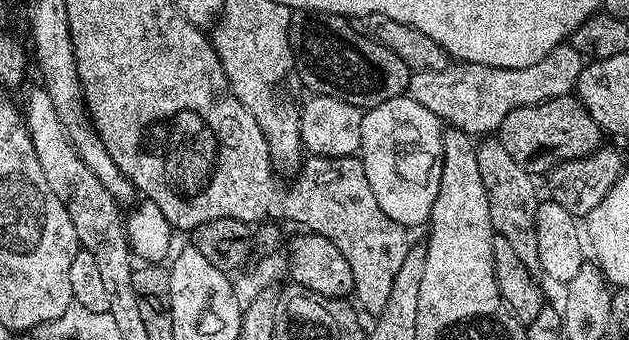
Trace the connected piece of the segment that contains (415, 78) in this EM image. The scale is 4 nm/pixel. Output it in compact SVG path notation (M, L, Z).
M563 43L544 55L540 63L532 63L523 69L453 62L442 71L415 71L410 76L406 93L451 128L480 137L493 134L500 123L504 123L504 115L508 115L508 111L516 111L516 107L567 96L575 88L583 66L582 54L575 51L573 45Z

